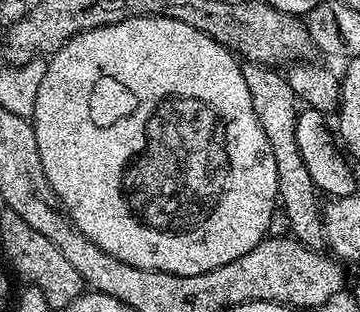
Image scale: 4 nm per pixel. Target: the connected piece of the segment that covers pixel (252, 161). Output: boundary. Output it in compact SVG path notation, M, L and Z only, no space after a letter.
M132 17L131 19L123 19L114 25L104 25L98 29L83 31L79 35L75 35L66 45L59 47L57 52L48 58L48 61L49 65L44 66L45 74L39 83L39 95L35 95L35 107L31 118L31 124L35 131L35 143L39 143L39 159L43 163L47 183L52 187L61 208L73 220L73 226L79 231L83 231L83 235L87 235L87 239L91 239L91 243L95 243L103 251L107 251L107 255L115 255L115 259L119 259L123 263L131 263L131 267L143 267L151 271L167 271L171 275L203 275L207 271L215 271L215 267L223 267L223 263L231 263L231 259L239 259L239 255L247 255L247 251L251 251L251 247L255 247L269 236L271 215L279 205L275 157L272 155L271 143L268 142L260 123L256 119L255 110L251 103L251 94L247 91L246 80L243 79L242 62L228 49L215 43L215 39L211 39L203 31L195 31L195 27L187 27L187 23L179 23L179 19Z

